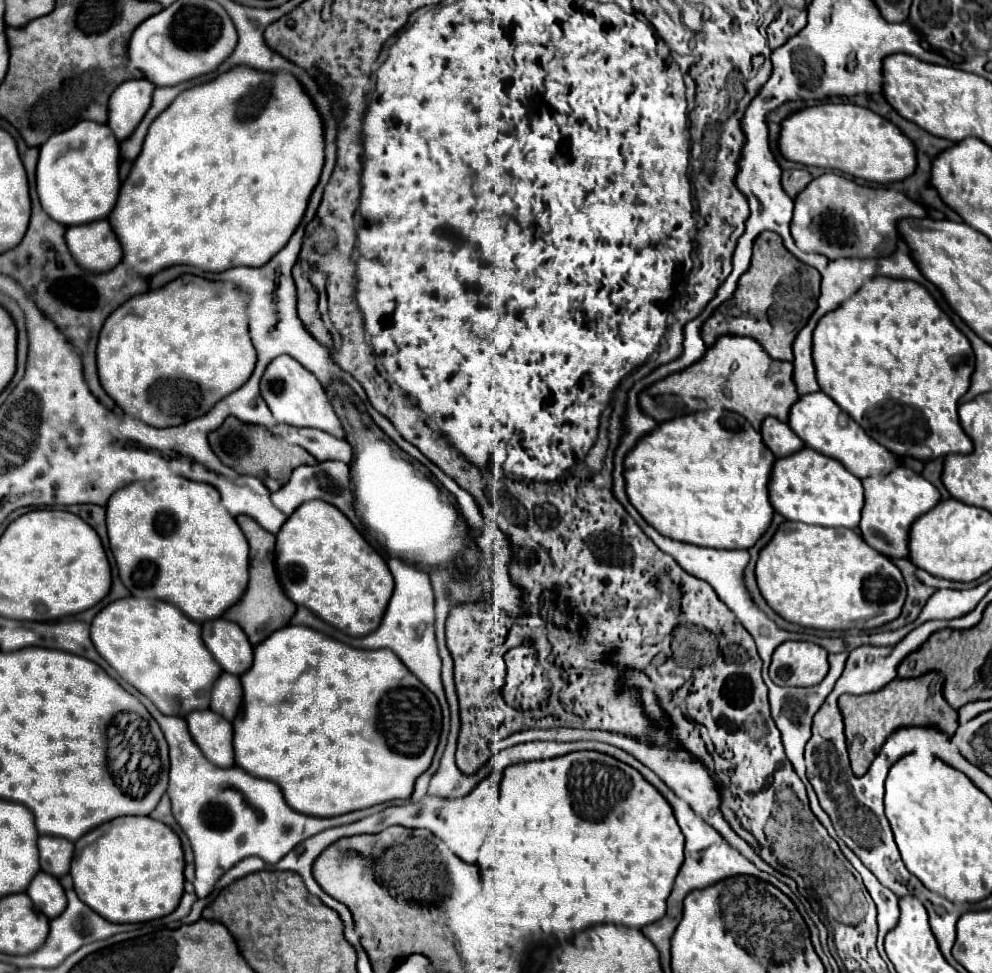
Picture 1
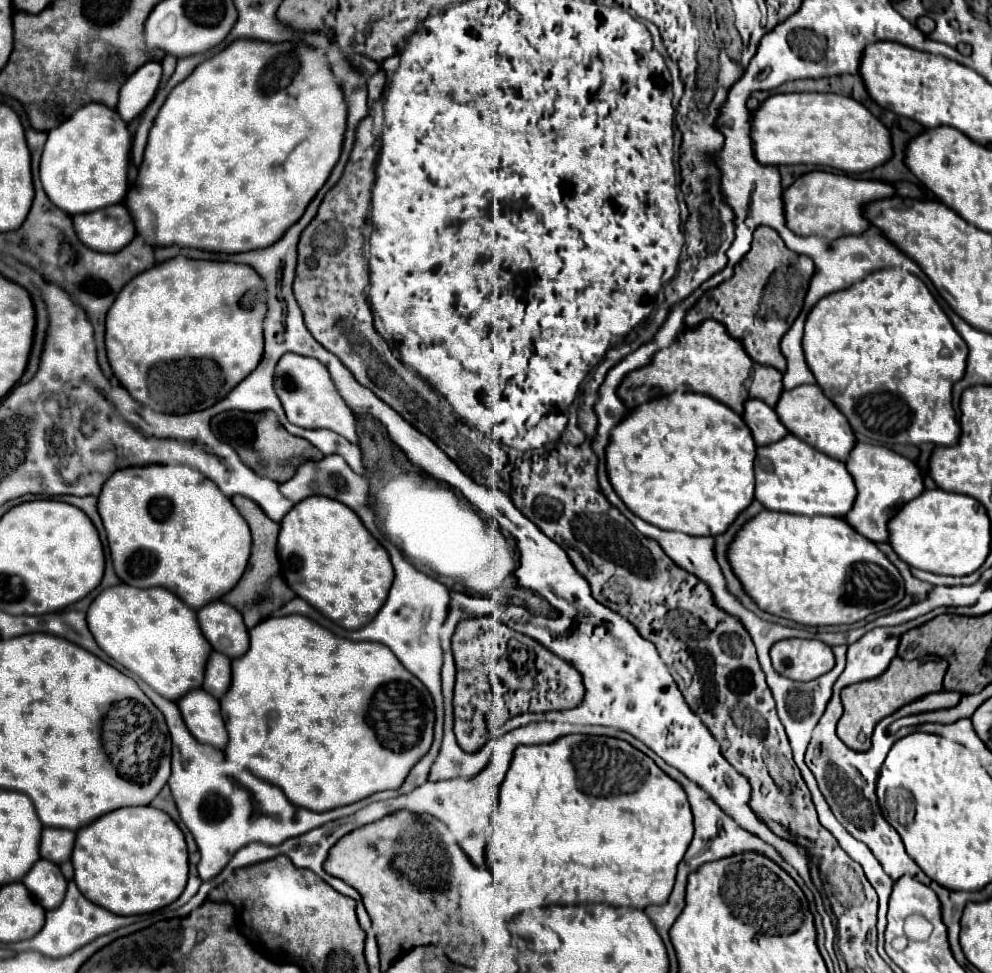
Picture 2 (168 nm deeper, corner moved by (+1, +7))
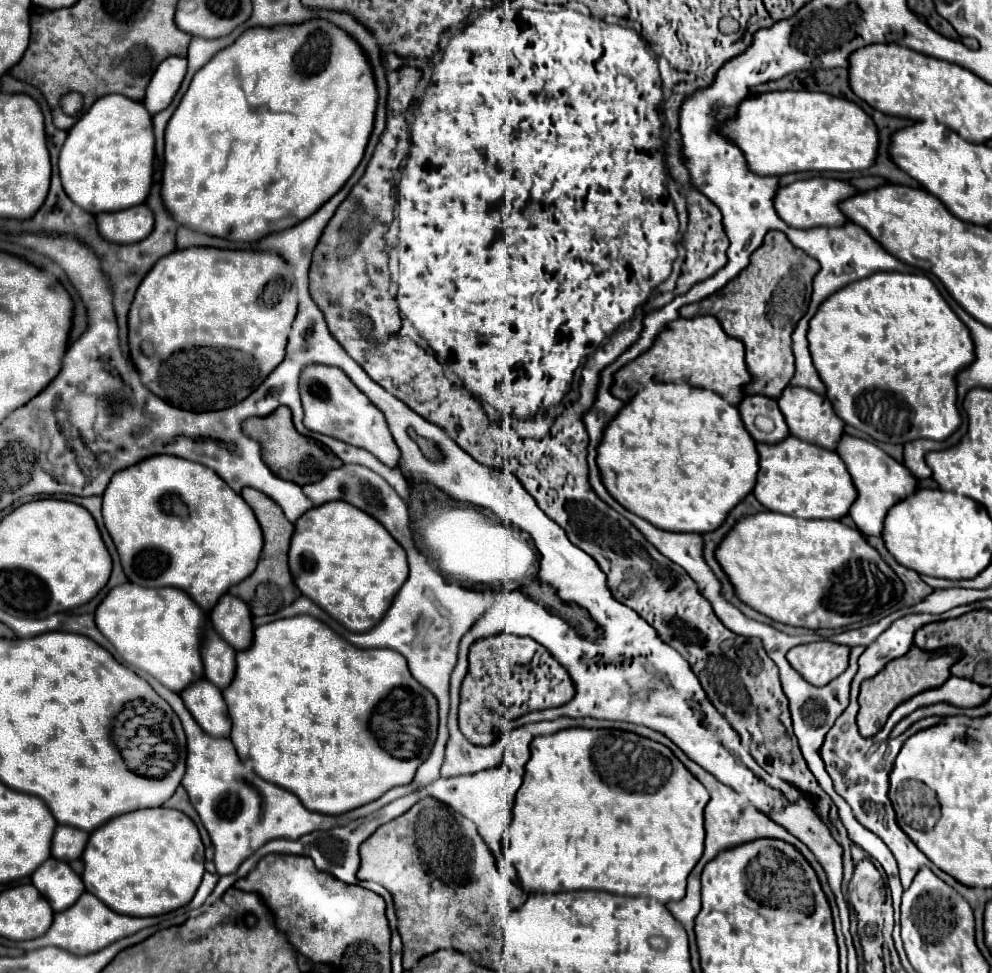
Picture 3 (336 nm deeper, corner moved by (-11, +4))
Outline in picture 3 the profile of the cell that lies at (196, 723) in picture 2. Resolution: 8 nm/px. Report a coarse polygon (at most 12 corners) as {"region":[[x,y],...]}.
{"region":[[206,678],[180,696],[204,732],[228,736],[220,688]]}

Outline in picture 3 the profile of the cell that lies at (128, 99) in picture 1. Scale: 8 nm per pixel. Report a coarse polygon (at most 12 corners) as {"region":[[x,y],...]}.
{"region":[[170,56],[148,84],[144,106],[158,114],[172,102],[188,60]]}

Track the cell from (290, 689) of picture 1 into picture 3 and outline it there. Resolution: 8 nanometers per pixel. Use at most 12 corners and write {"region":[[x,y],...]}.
{"region":[[300,614],[222,690],[243,764],[320,814],[412,782],[406,658]]}

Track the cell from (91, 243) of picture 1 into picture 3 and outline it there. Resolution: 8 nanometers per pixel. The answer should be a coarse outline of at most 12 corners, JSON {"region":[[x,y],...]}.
{"region":[[146,204],[98,214],[100,234],[118,244],[140,242],[154,226]]}

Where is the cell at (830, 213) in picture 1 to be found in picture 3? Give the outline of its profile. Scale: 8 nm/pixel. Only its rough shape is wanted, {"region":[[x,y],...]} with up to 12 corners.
{"region":[[834,178],[776,190],[774,206],[792,228],[842,226],[838,202],[856,190]]}

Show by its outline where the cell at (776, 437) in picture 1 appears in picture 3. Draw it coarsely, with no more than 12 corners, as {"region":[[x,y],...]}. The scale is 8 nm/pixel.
{"region":[[744,396],[738,410],[756,442],[790,434],[776,400]]}

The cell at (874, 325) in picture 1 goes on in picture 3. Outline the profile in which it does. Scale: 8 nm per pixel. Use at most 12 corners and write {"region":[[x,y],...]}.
{"region":[[876,272],[808,326],[836,416],[946,440],[970,330],[922,274]]}

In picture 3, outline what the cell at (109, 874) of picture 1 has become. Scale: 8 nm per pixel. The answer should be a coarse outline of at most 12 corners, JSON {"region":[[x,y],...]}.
{"region":[[144,808],[90,834],[82,882],[108,908],[160,916],[204,874],[196,824]]}

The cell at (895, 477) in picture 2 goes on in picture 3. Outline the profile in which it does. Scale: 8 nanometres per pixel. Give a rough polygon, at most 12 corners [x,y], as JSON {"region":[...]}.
{"region":[[840,436],[860,532],[880,536],[916,478],[878,446]]}

